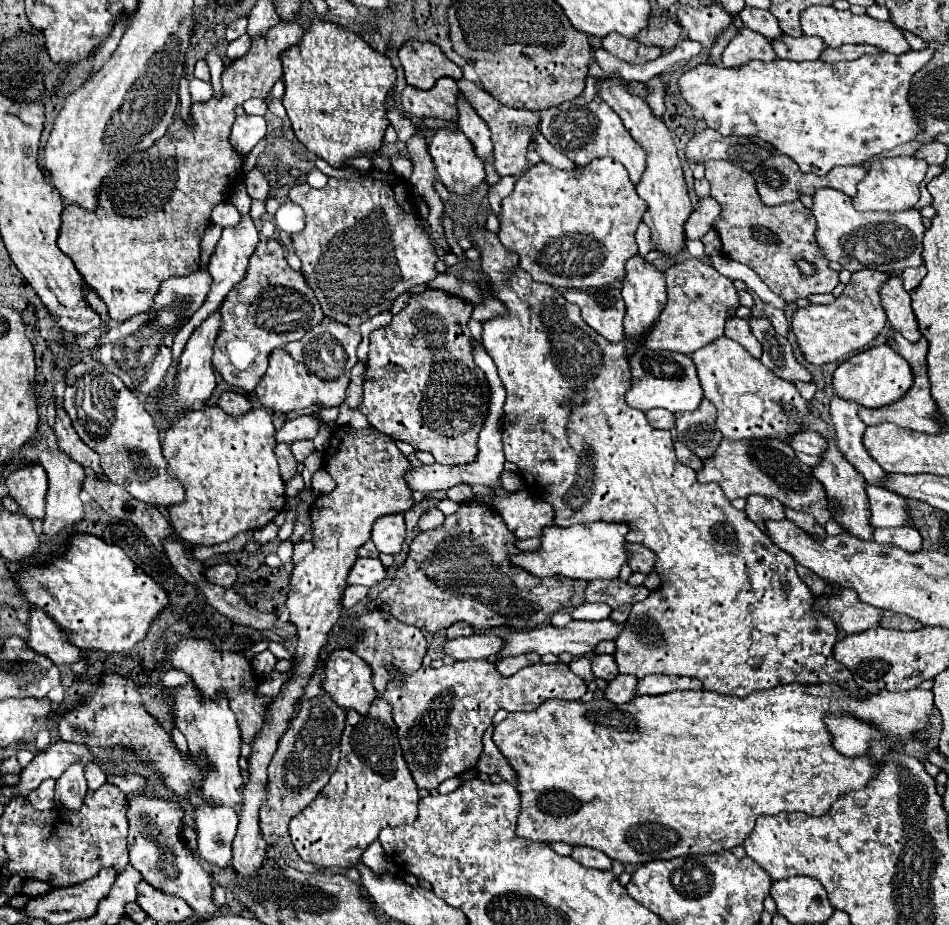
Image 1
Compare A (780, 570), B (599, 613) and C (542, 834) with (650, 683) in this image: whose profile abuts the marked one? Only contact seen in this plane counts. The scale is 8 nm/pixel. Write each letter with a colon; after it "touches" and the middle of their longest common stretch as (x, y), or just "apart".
A: touches (674, 675)
B: apart
C: touches (668, 691)

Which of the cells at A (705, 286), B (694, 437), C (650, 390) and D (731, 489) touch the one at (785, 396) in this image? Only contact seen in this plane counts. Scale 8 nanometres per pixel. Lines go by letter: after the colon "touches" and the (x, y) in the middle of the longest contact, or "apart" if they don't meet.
A: touches (706, 344)
B: touches (716, 415)
C: touches (697, 375)
D: touches (755, 438)

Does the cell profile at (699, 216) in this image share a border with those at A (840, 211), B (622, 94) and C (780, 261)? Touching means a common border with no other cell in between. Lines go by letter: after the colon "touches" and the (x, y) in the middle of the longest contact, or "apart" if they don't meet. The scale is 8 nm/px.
A: apart
B: touches (684, 224)
C: touches (719, 206)

